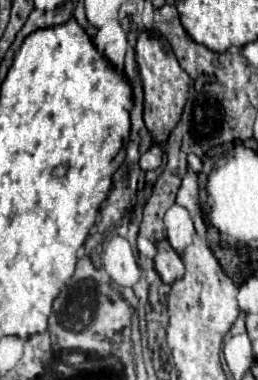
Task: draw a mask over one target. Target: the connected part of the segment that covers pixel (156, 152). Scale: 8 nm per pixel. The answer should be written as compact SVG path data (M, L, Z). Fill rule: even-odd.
M154 146L150 152L146 152L142 158L140 158L140 166L144 170L154 170L160 166L160 158L162 158L162 148L160 146Z

